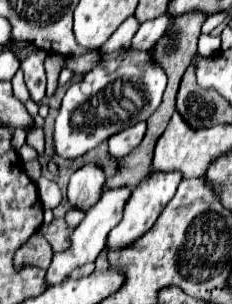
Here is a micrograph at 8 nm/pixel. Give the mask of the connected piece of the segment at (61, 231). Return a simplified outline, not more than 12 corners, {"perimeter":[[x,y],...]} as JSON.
{"perimeter":[[64,218],[44,224],[40,230],[54,252],[66,248],[66,236],[72,230]]}

